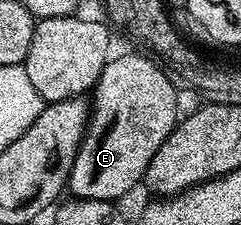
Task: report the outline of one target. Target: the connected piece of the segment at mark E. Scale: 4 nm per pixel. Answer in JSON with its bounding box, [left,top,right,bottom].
[68,52,180,202]

